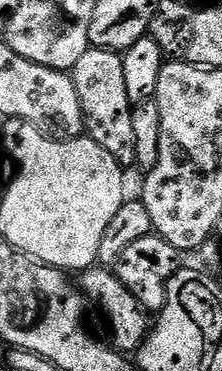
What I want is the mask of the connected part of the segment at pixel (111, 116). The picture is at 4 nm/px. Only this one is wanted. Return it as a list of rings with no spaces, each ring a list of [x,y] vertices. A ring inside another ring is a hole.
[[[87,48],[84,54],[80,54],[80,59],[76,61],[76,66],[72,69],[72,84],[74,80],[74,92],[78,95],[78,104],[82,107],[82,112],[86,115],[85,135],[91,140],[95,140],[112,158],[116,158],[123,166],[133,165],[136,161],[136,134],[132,126],[132,105],[128,98],[128,90],[124,83],[124,62],[121,55],[107,48]]]

